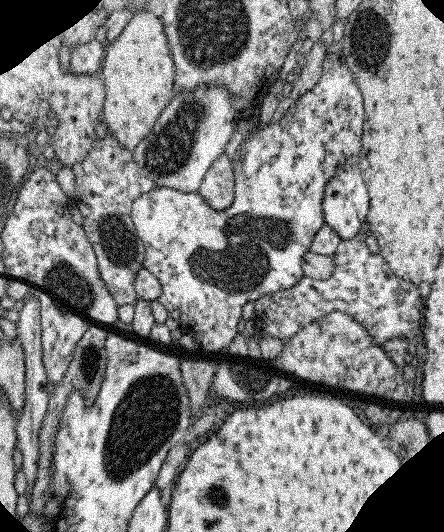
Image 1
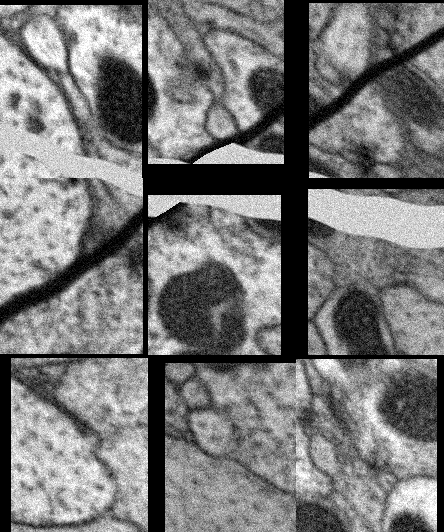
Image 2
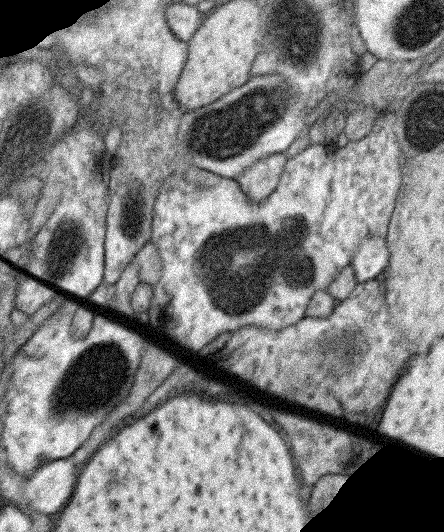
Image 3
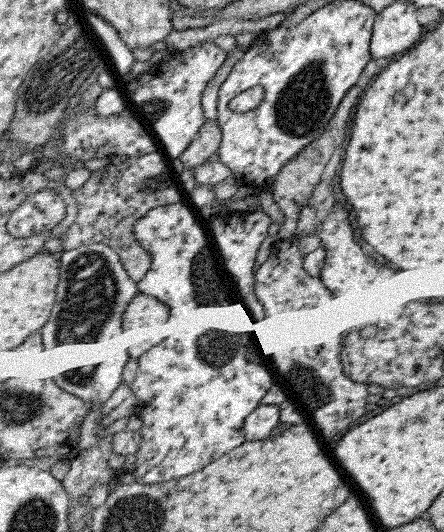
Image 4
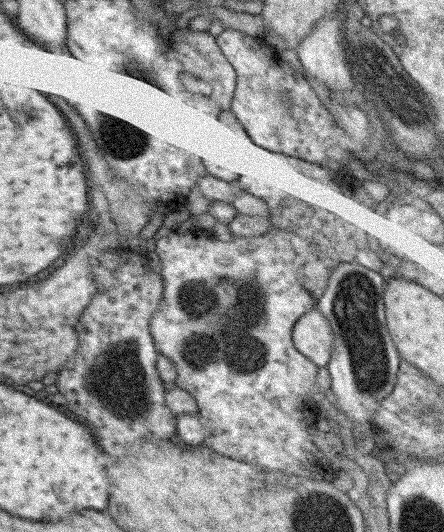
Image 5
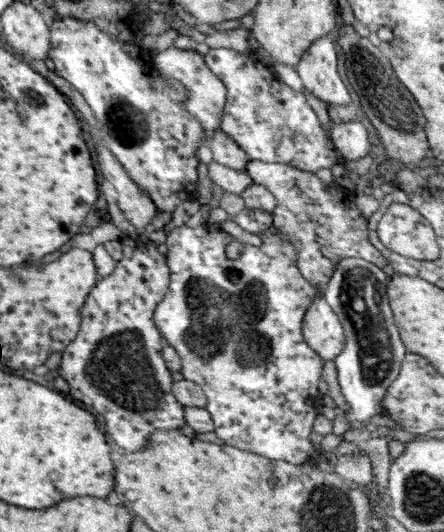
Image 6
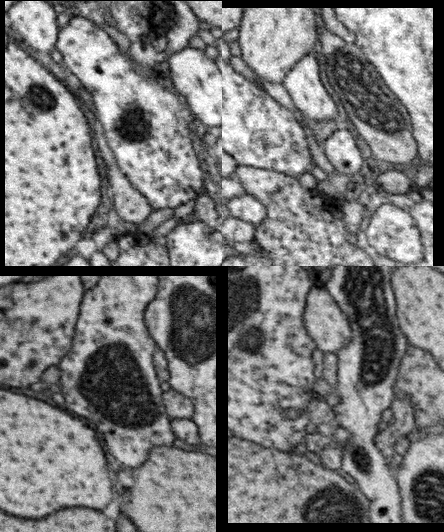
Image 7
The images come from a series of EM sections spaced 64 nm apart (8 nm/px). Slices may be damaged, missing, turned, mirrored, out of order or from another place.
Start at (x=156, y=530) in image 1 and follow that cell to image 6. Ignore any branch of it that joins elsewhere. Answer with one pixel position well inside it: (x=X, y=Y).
(x=27, y=31)

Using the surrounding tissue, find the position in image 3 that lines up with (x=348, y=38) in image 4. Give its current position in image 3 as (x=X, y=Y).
(x=43, y=440)

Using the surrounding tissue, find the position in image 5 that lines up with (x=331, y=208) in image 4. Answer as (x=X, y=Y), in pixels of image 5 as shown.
(x=94, y=223)

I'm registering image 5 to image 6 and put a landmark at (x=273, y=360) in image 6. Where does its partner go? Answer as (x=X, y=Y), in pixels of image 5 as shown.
(x=264, y=365)

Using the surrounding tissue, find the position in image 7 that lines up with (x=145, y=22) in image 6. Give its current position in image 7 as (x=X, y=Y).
(x=159, y=20)

